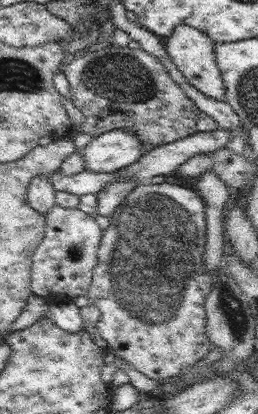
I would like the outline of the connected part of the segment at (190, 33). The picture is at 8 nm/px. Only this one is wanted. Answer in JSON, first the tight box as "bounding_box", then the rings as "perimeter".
{"bounding_box":[165,25,226,101],"perimeter":[[[180,25],[175,27],[172,36],[165,45],[167,55],[171,58],[175,67],[183,74],[183,77],[188,80],[188,84],[199,90],[208,98],[225,101],[226,87],[220,69],[216,64],[216,44],[213,43],[207,34],[196,30],[191,26]]]}

